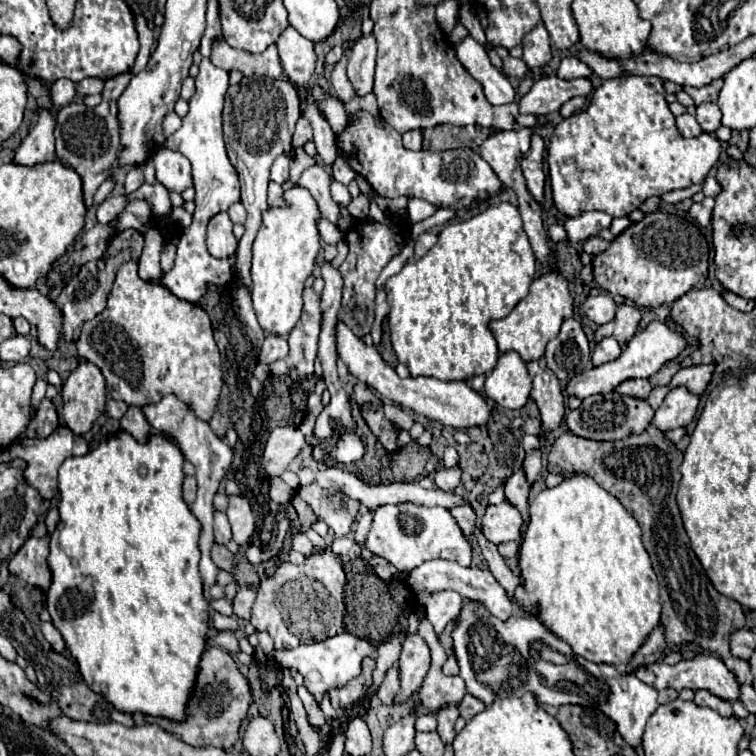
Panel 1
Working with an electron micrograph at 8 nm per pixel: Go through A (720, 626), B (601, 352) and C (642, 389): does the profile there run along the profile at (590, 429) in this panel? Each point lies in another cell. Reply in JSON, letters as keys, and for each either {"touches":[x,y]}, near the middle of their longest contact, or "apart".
{"A":{"touches":[605,440]},"B":"apart","C":{"touches":[629,395]}}

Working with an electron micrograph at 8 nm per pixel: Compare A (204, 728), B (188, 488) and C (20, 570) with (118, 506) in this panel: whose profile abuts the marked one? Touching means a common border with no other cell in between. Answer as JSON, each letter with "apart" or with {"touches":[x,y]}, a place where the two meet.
{"A":{"touches":[188,702]},"B":{"touches":[181,492]},"C":{"touches":[47,564]}}

